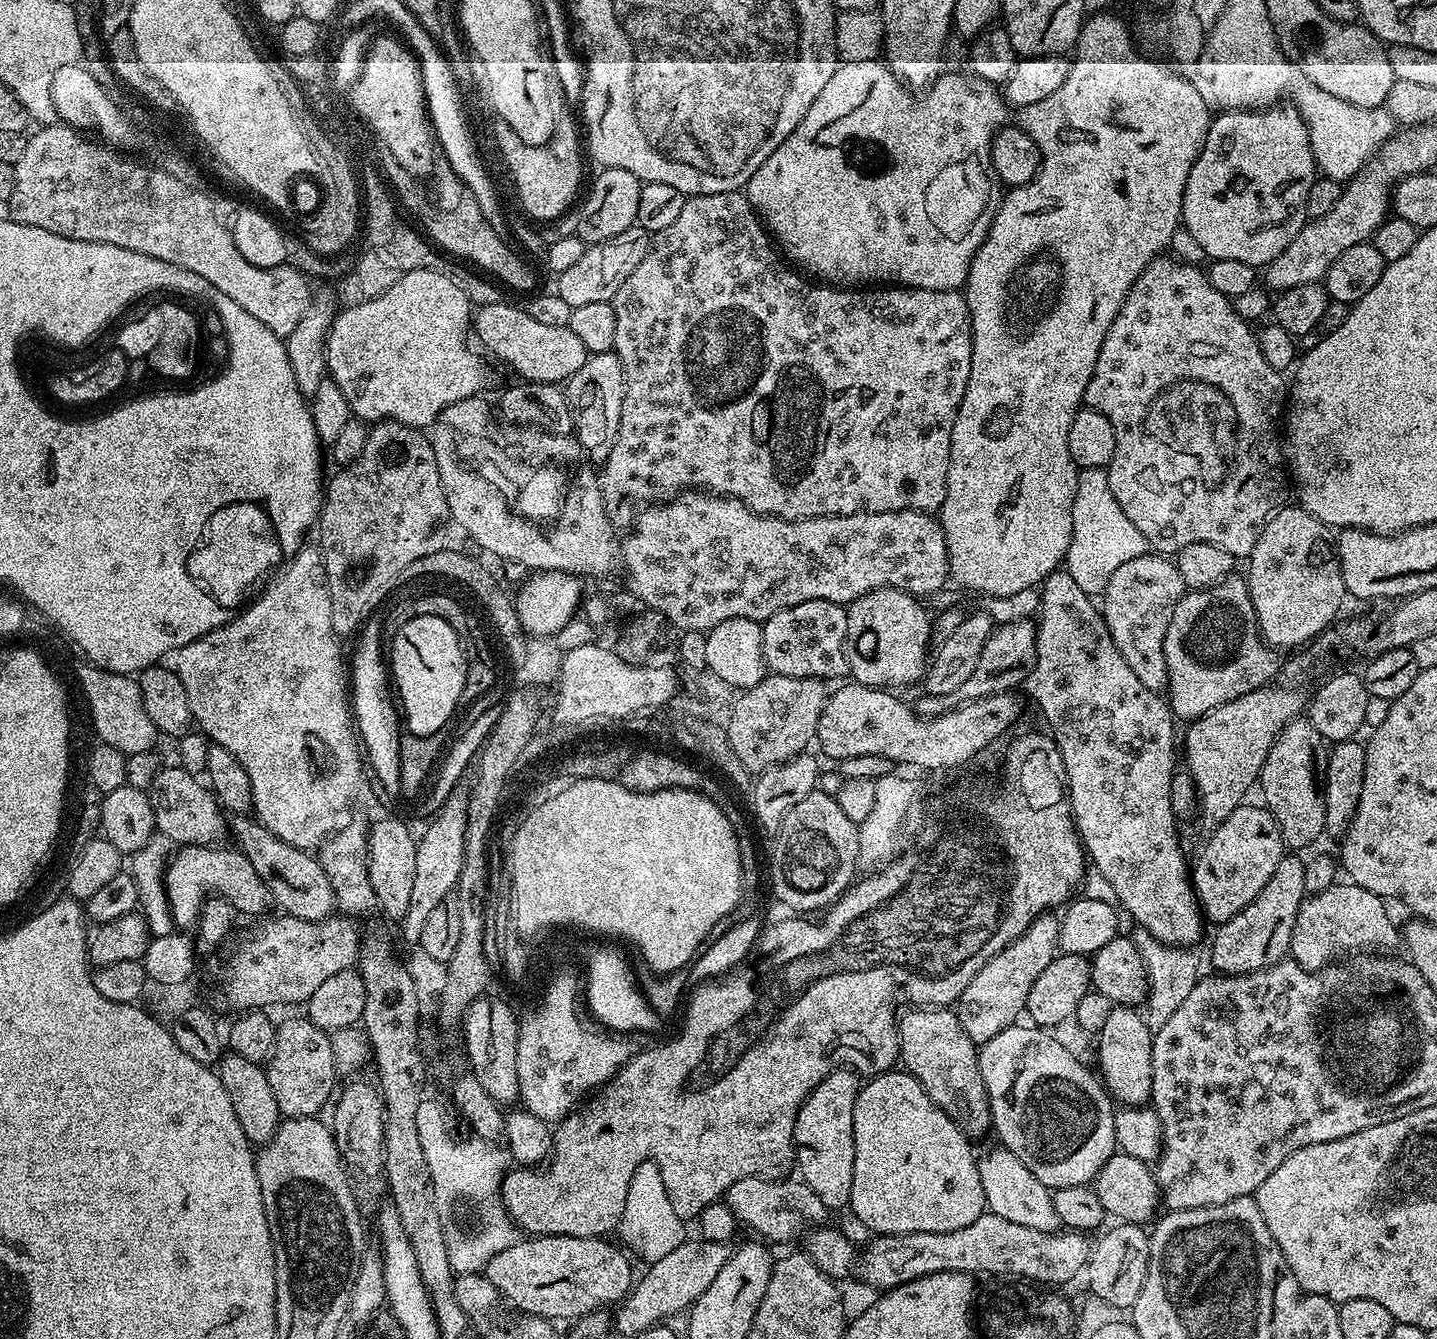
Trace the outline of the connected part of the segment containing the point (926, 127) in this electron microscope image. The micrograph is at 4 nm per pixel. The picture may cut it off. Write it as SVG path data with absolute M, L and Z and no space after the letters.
M883 59L843 62L837 67L834 78L830 78L822 94L814 98L814 106L806 110L806 118L802 118L802 122L798 122L796 129L784 139L782 146L778 146L778 150L774 150L774 154L770 154L770 158L766 158L766 162L762 162L758 170L754 170L746 185L746 195L752 204L752 211L760 217L765 229L771 233L783 255L793 265L799 266L805 273L813 272L817 281L828 286L864 286L867 285L864 284L867 280L884 280L880 282L939 292L963 289L968 282L968 271L974 254L988 237L990 226L1000 209L1002 185L996 179L996 171L992 165L992 140L1007 121L1004 119L1010 113L1010 108L1003 95L992 100L992 94L998 91L997 85L987 84L968 74L959 76L956 72L950 72L940 75L927 91L916 95L893 74Z

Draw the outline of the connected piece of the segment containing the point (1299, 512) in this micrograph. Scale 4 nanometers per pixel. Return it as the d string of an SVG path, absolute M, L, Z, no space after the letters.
M1285 506L1272 513L1246 564L1248 593L1254 602L1260 635L1273 649L1299 649L1325 632L1341 615L1346 593L1334 536L1327 524L1306 509Z

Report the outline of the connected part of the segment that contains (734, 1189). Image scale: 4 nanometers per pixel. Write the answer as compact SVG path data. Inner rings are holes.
M751 1176L739 1179L728 1188L724 1200L739 1223L748 1224L760 1235L757 1237L768 1242L803 1237L806 1230L821 1227L827 1221L824 1219L830 1216L830 1210L822 1198L818 1198L818 1194L814 1194L808 1184L796 1178L770 1180L767 1176Z

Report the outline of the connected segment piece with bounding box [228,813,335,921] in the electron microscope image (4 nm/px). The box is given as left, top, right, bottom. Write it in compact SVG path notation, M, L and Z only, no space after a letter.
M235 813L228 824L229 831L236 835L237 847L243 851L258 876L267 884L273 903L287 916L302 918L303 921L327 919L335 909L335 896L329 878L317 857L307 849L290 846L277 835L266 830L259 819L247 813Z

